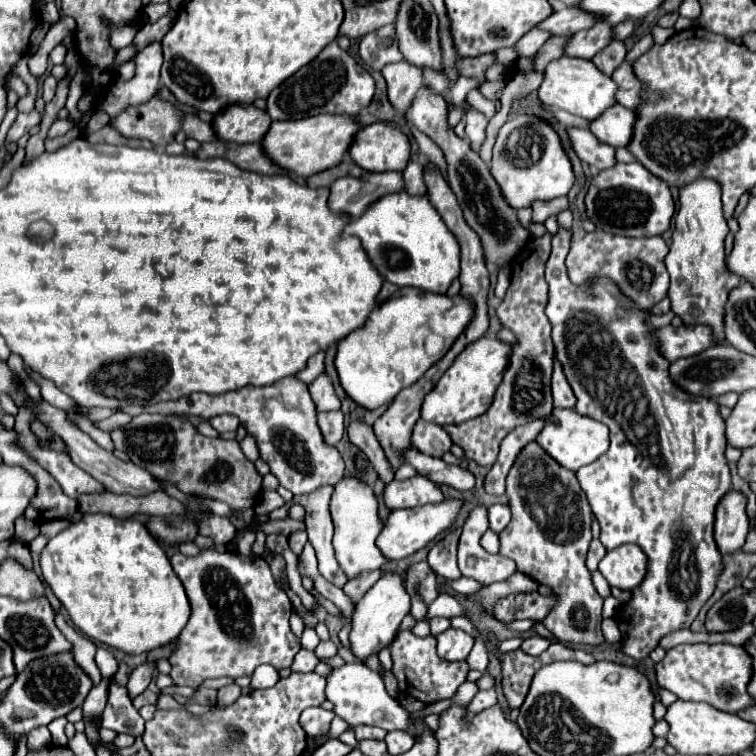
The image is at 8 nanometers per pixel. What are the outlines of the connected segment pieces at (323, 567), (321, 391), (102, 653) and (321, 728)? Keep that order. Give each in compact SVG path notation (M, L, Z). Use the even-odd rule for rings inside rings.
M320 486L310 494L294 496L292 502L300 504L306 510L304 524L308 532L308 542L316 550L318 570L328 582L332 582L334 586L342 586L346 584L346 576L338 568L338 562L334 558L334 548L332 548L332 534L334 534L334 524L330 518L332 490L334 490L332 486Z
M320 374L310 386L310 394L312 400L316 404L316 412L332 412L332 410L340 410L340 398L336 396L332 378L328 374Z
M100 648L100 650L96 652L96 664L98 664L102 676L114 676L116 670L118 670L116 658L112 656L110 650L104 650L104 648Z
M314 706L314 708L306 708L300 716L300 726L304 728L304 732L308 736L320 736L320 734L326 734L328 728L330 728L330 722L334 718L334 712L328 712L320 706Z

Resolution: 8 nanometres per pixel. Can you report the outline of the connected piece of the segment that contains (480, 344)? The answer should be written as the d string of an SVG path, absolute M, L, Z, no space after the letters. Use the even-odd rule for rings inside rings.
M482 336L474 340L474 344L468 344L468 348L460 352L454 364L438 380L436 388L432 388L430 394L426 394L426 400L422 404L422 418L444 426L444 424L460 424L484 414L494 398L498 384L502 382L510 354L512 354L510 344L490 336Z

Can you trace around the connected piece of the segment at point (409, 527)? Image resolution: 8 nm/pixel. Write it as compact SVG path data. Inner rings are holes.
M444 500L440 504L426 504L426 506L416 506L416 508L404 508L404 510L394 510L390 512L388 520L384 522L384 528L376 540L376 546L380 548L382 556L388 560L402 560L424 548L428 542L432 542L440 532L448 530L462 508L460 500Z

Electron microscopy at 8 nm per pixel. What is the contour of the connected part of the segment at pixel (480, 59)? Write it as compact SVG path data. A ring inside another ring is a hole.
M482 54L476 58L462 58L462 64L458 64L458 68L462 68L462 76L478 78L480 84L484 84L484 72L494 62L496 62L494 54Z

